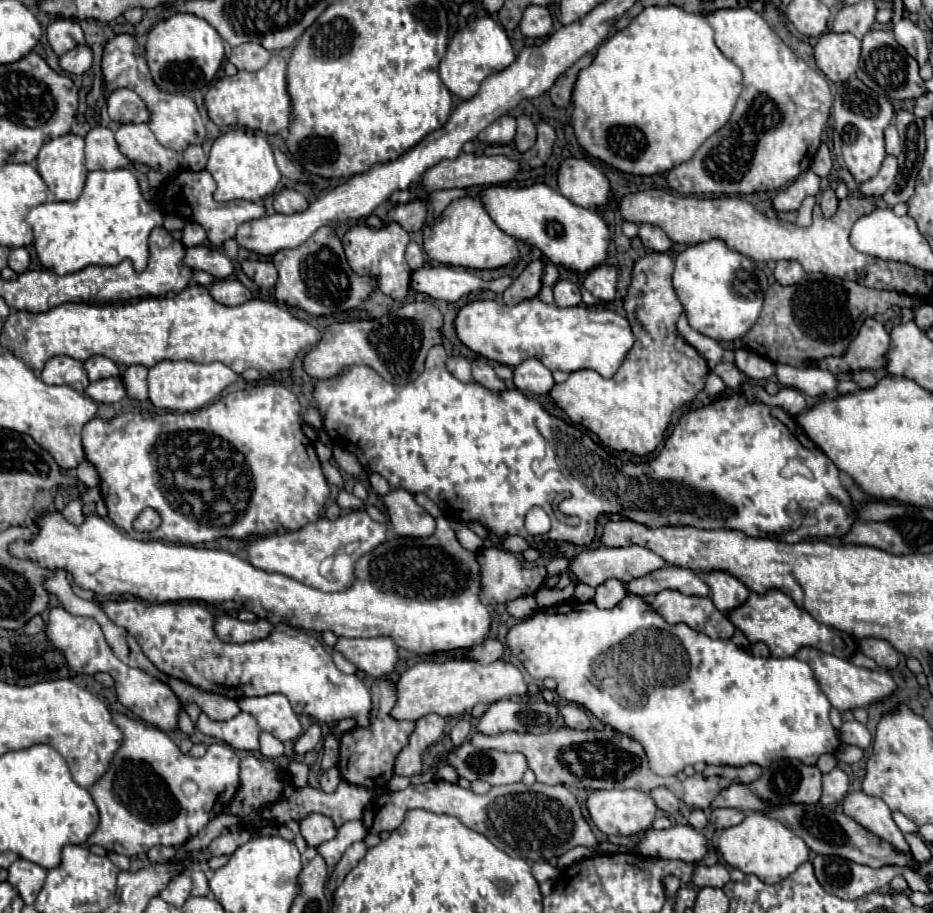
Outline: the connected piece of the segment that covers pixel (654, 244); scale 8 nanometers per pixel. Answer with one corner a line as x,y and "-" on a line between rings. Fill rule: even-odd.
639,226
639,236
647,248
657,250
657,252
669,252
673,246
673,242
667,238
667,234
653,226
647,226
647,228

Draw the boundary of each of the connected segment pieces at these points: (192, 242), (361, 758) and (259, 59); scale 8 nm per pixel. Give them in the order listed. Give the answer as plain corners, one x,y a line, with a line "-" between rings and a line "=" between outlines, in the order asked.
189,222
183,230
183,244
185,246
199,246
199,244
205,244
205,230
201,230
201,226
197,226
195,222
=
377,680
371,686
371,724
367,728
357,728
341,736
341,754
339,754
339,772
341,778
349,784
363,786
367,790
383,788
393,778
393,764
397,754
405,748
409,734
413,732
415,722
399,722
389,716
395,706
395,686
387,680
=
241,44
231,50
229,62
237,66
237,70
255,72
261,70
271,58
271,52
265,50
261,44

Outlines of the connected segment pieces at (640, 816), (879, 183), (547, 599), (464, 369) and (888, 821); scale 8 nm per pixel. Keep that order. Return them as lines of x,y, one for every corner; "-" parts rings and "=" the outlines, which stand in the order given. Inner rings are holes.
595,790
587,800
591,820
607,836
629,836
647,830
657,814
655,800
641,790
=
887,156
887,158
883,160
883,166
881,166
879,174
877,174
875,178
863,182
863,184
859,186
859,190
861,190
861,194
865,194
865,196
869,196
869,198
883,196
885,190
893,184
895,176
897,176
897,158
895,158
895,156
=
569,584
567,588
563,590
541,590
535,594
535,600
537,600
537,606
539,608
549,608
549,606
555,606
557,602
565,602
569,598
573,598
573,590
575,590
575,584
=
451,356
451,358
447,360
447,370
449,370
457,380
461,380
461,382
465,382
465,384
469,384
469,382
473,380
473,376
471,376
471,364
469,364
469,360
463,358
463,356
=
849,792
843,800
843,810
865,830
877,834
879,838
885,838
887,842
893,842
897,850
909,850
901,830
891,818
891,810
879,798
869,798
863,792

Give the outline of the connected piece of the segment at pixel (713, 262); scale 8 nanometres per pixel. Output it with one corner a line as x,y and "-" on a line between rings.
709,240
687,246
675,258
673,288
693,330
715,340
735,342
741,340
759,318
767,290
767,276
753,260
729,250
725,242

